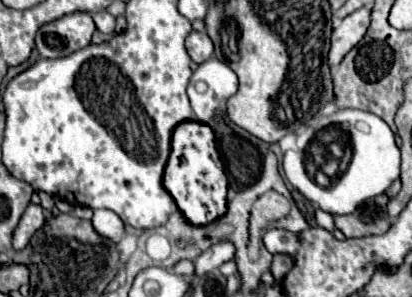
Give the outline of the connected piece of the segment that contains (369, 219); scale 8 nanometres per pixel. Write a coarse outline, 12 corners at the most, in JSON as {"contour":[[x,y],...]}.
{"contour":[[389,196],[359,206],[351,216],[335,216],[347,238],[385,234],[391,226]]}

